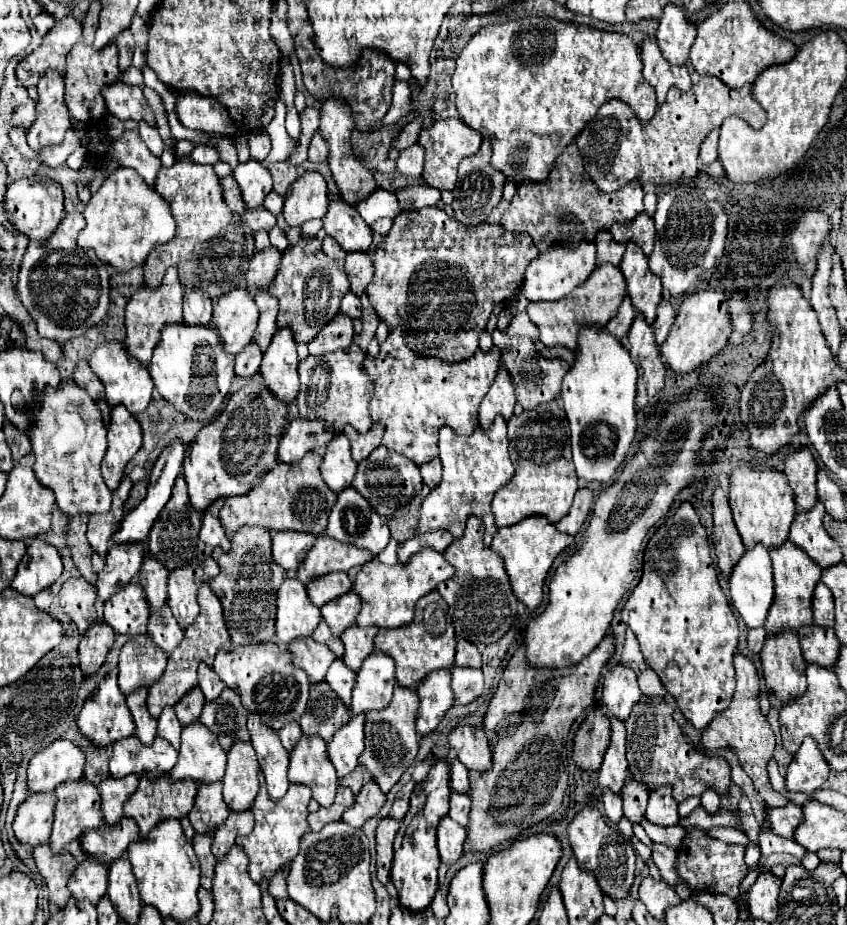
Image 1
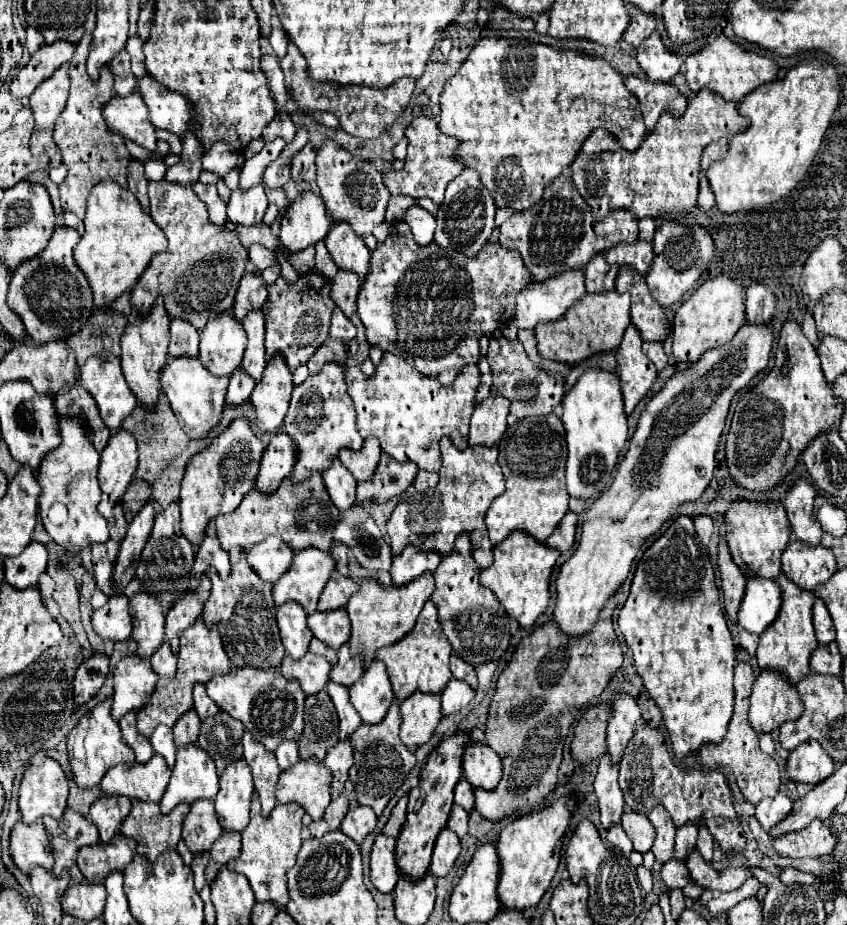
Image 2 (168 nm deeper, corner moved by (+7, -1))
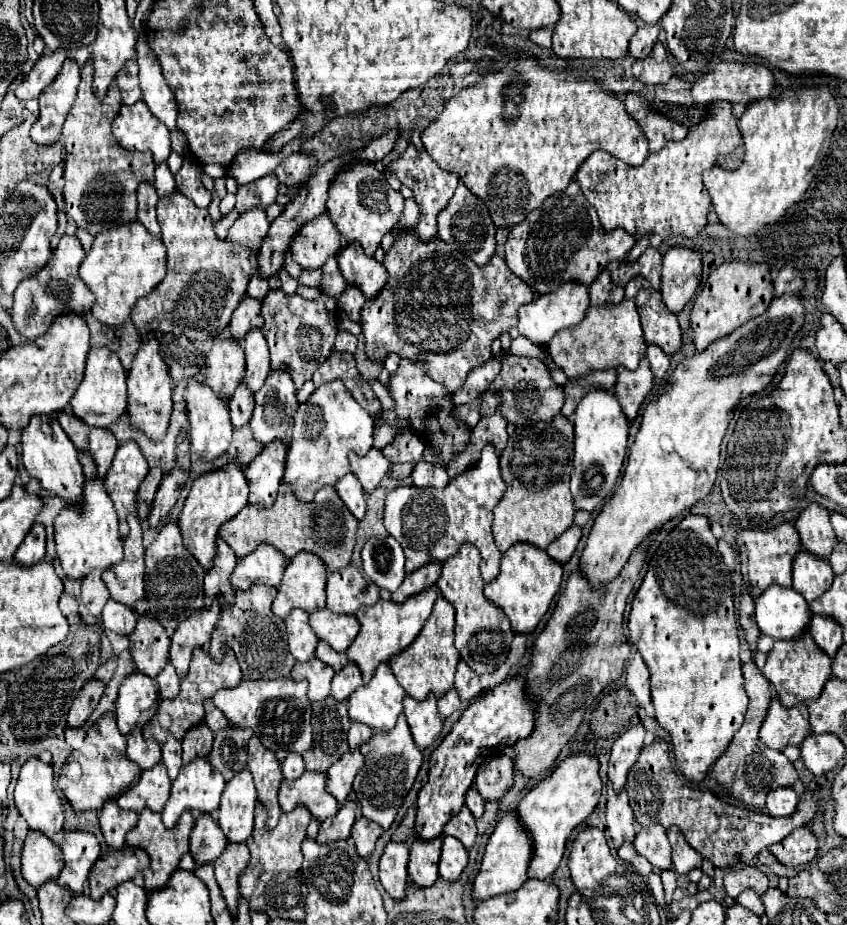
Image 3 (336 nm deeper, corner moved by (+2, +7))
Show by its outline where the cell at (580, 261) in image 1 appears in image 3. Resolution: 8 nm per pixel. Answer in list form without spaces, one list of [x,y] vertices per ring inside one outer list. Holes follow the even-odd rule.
[[[566,281],[558,291],[538,295],[534,301],[522,305],[518,309],[518,331],[520,335],[528,337],[534,345],[548,345],[552,335],[564,327],[578,325],[584,319],[586,309],[590,307],[590,297],[588,297],[588,287],[578,281]]]

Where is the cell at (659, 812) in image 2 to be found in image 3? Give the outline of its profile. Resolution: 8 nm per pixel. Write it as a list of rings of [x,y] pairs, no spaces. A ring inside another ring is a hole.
[[[670,827],[666,833],[668,833],[670,847],[672,847],[672,863],[674,863],[674,869],[680,875],[684,875],[690,869],[702,865],[702,855],[696,853],[696,849],[688,847],[688,843],[684,841],[684,835],[680,833],[680,829]]]

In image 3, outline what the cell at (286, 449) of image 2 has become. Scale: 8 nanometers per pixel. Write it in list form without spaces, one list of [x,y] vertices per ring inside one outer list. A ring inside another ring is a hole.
[[[272,441],[262,449],[262,453],[248,465],[246,477],[250,485],[250,505],[270,507],[276,499],[278,485],[284,475],[288,449],[282,441]]]

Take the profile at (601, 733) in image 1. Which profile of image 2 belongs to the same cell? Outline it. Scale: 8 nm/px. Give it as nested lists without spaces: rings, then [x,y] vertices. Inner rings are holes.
[[[597,703],[581,715],[571,743],[573,759],[577,759],[579,763],[589,763],[593,759],[599,759],[607,751],[605,739],[609,715],[611,715],[609,703]]]

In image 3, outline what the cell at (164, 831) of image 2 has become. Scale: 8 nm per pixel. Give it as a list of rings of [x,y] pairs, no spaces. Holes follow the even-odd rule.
[[[144,809],[138,817],[138,823],[132,831],[126,833],[126,843],[128,845],[136,845],[136,847],[142,847],[148,851],[150,855],[150,867],[142,873],[144,875],[144,887],[146,889],[160,889],[166,885],[168,877],[174,873],[174,869],[178,867],[180,863],[180,857],[184,853],[188,853],[188,839],[190,839],[190,831],[194,827],[194,817],[190,811],[184,811],[180,815],[180,819],[176,821],[176,827],[174,829],[168,829],[162,819],[160,819],[160,813],[154,813],[150,809]]]

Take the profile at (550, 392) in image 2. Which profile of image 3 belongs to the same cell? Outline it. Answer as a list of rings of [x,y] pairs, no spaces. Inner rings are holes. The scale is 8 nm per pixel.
[[[508,355],[502,361],[502,371],[496,377],[494,383],[496,391],[488,389],[482,395],[482,415],[484,411],[494,411],[496,405],[500,405],[502,415],[514,423],[514,425],[530,425],[536,421],[550,421],[554,415],[560,413],[564,405],[564,389],[556,385],[548,373],[548,367],[542,359],[536,357],[520,357],[520,355]]]

